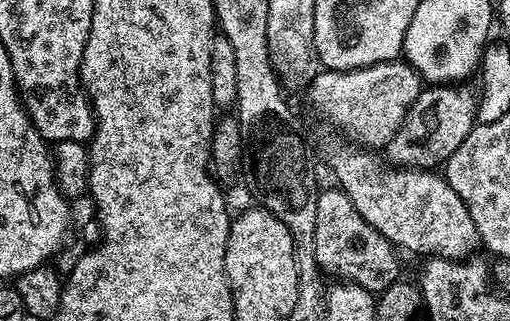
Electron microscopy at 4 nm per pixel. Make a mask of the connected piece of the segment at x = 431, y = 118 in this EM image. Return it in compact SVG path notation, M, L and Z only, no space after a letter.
M431 84L420 89L401 128L397 128L397 132L386 144L386 161L392 167L434 171L442 167L449 156L461 148L461 144L465 144L465 136L469 136L477 118L477 106L473 94L459 89L463 88L455 84Z

